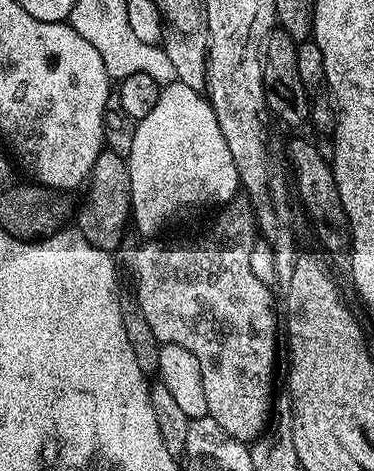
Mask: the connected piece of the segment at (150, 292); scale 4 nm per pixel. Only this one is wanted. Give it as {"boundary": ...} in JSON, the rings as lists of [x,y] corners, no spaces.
{"boundary":[[[233,201],[223,208],[224,211],[212,223],[209,231],[204,231],[201,235],[196,235],[193,239],[188,239],[185,243],[156,243],[160,241],[144,241],[136,248],[136,256],[132,262],[131,274],[134,276],[134,286],[138,305],[142,309],[142,317],[150,321],[150,329],[154,329],[154,337],[161,345],[182,345],[186,353],[194,353],[198,361],[198,369],[202,373],[202,389],[206,389],[206,409],[207,418],[218,421],[218,425],[230,437],[241,441],[251,441],[261,434],[265,426],[264,414],[268,411],[268,390],[272,387],[272,366],[276,363],[276,323],[278,327],[278,315],[276,319],[276,307],[278,311],[278,299],[272,296],[273,288],[267,283],[258,281],[254,277],[254,269],[250,269],[250,253],[258,241],[256,229],[256,218],[252,215],[252,209],[244,201]]]}

